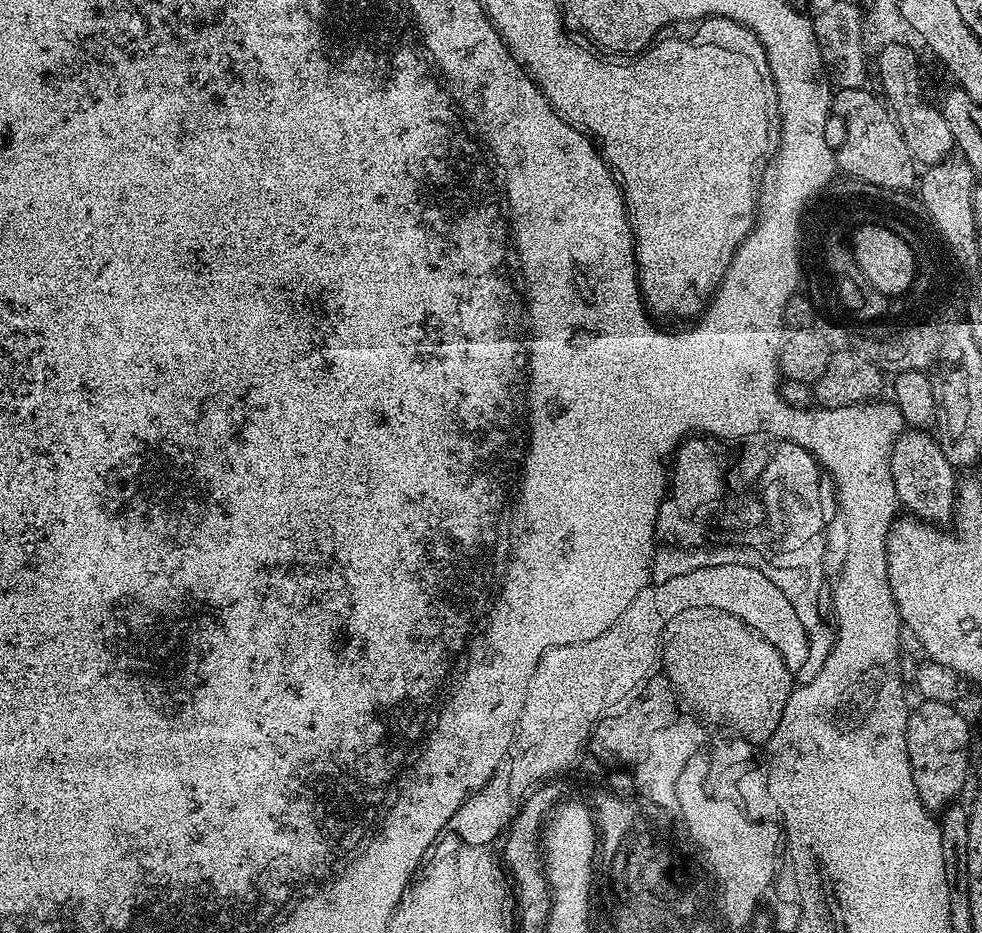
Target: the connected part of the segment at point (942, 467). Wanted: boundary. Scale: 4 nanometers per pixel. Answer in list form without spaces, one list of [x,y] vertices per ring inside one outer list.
[[[912,426],[901,432],[890,454],[890,474],[894,478],[897,501],[903,507],[905,504],[915,519],[937,526],[953,523],[958,495],[958,472],[946,454],[942,454],[940,441],[931,431]]]

